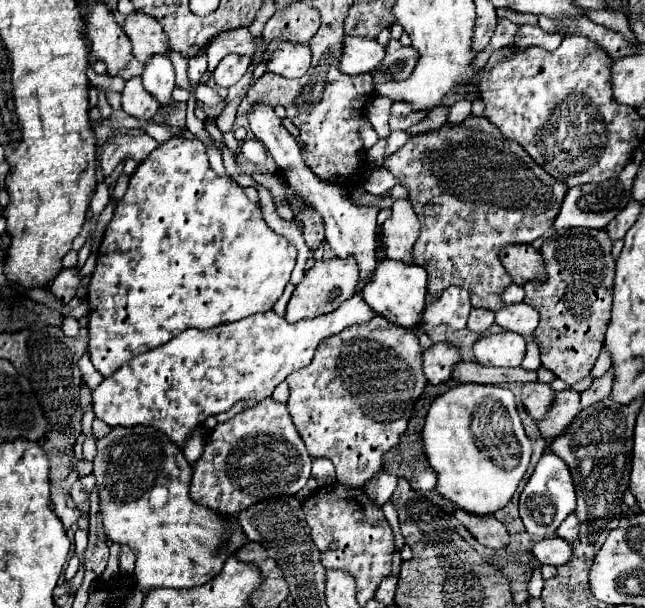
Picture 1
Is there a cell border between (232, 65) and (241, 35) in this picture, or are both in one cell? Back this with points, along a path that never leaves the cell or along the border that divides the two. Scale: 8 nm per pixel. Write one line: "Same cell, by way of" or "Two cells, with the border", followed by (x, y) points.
Two cells, with the border (212, 73), (215, 71), (215, 68), (221, 63), (221, 60), (224, 60), (225, 56), (228, 56), (229, 54), (247, 55), (252, 57)

